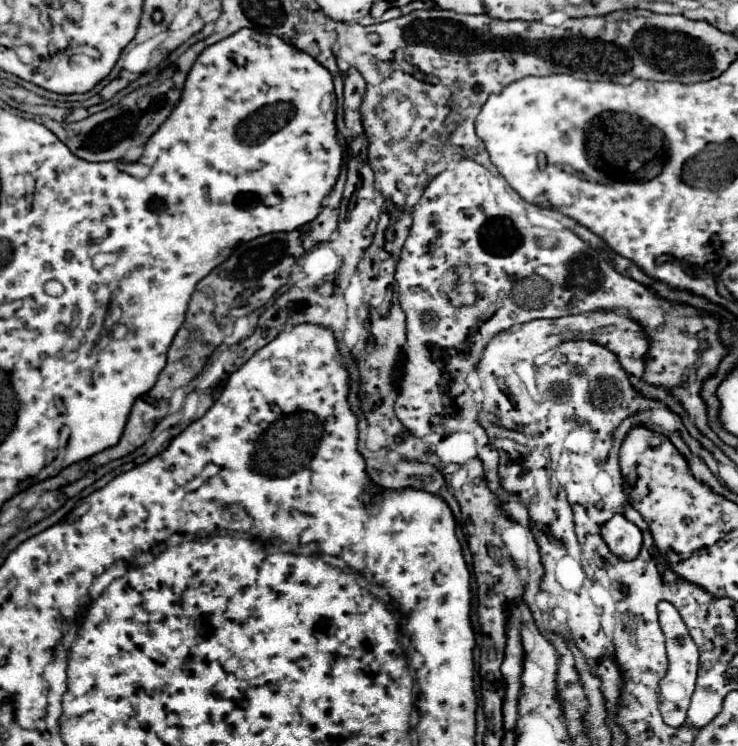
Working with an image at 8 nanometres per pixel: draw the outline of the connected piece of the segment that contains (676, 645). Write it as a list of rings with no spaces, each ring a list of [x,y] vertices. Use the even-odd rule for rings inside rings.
[[[666,601],[660,603],[660,627],[664,631],[664,637],[666,637],[666,651],[668,651],[668,661],[670,661],[670,667],[668,667],[668,673],[666,677],[660,681],[658,685],[658,705],[660,705],[660,713],[664,717],[664,721],[670,725],[670,727],[682,727],[686,723],[686,713],[688,713],[688,707],[690,707],[690,697],[694,693],[694,687],[696,687],[696,677],[698,677],[698,647],[696,643],[692,641],[678,609]]]

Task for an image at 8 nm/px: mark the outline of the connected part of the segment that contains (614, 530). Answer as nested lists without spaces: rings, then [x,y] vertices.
[[[612,517],[600,525],[600,535],[610,551],[622,561],[632,561],[642,549],[642,531],[626,517]]]

